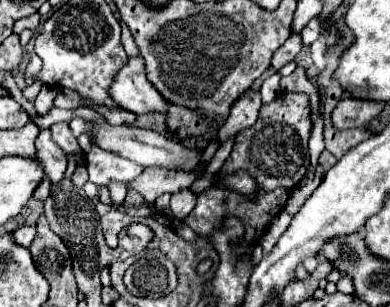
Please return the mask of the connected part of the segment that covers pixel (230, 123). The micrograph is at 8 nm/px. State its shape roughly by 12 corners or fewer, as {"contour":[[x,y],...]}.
{"contour":[[246,89],[234,103],[218,139],[254,125],[260,93]]}

